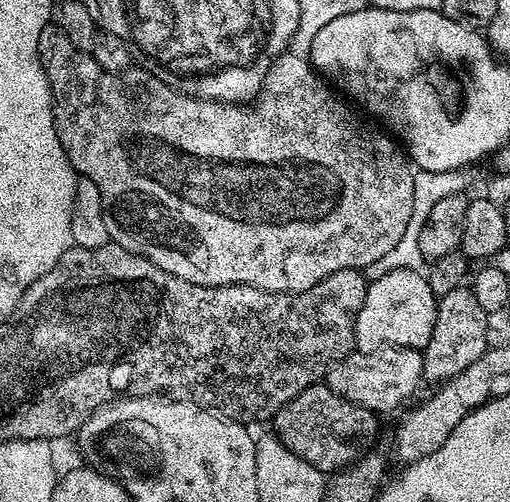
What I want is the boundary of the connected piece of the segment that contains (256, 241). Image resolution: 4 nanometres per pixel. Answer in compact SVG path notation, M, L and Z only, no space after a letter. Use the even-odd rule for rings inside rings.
M49 25L42 29L42 34L38 36L38 53L40 54L40 63L44 67L44 72L48 78L48 84L52 90L52 120L56 126L58 141L62 141L62 149L66 153L70 165L76 170L77 176L83 177L87 182L94 184L98 189L100 200L102 201L102 209L104 210L106 233L108 234L109 240L117 243L119 247L126 249L130 253L146 257L151 263L158 265L158 269L166 269L166 273L174 273L174 277L182 277L182 281L190 281L194 285L206 285L207 287L225 287L231 283L237 283L238 285L250 285L251 287L257 287L263 291L274 291L277 293L305 291L314 285L318 285L318 281L330 277L330 273L338 273L347 267L367 269L374 261L378 261L378 257L386 257L386 253L390 253L390 249L394 249L394 245L398 245L398 241L402 241L402 233L406 233L406 225L410 225L410 217L414 213L414 185L417 183L418 179L417 176L412 176L413 168L410 166L409 160L402 154L397 140L393 138L391 134L385 133L383 130L380 130L380 132L375 131L372 127L367 127L367 125L355 115L357 112L353 110L353 108L349 106L349 104L345 102L345 100L341 98L341 96L337 94L337 92L333 90L319 74L317 74L311 62L309 62L303 54L300 54L300 56L292 55L293 53L285 53L272 62L270 69L264 78L264 84L260 86L260 93L254 99L256 107L252 107L253 105L216 102L213 99L197 99L194 95L184 95L181 91L175 91L170 85L166 85L158 77L154 77L150 72L143 69L129 69L127 71L117 72L102 69L98 65L98 61L94 61L94 57L91 53L79 51L74 45L74 41L70 41L70 37L66 37L66 33L59 31L55 25Z

